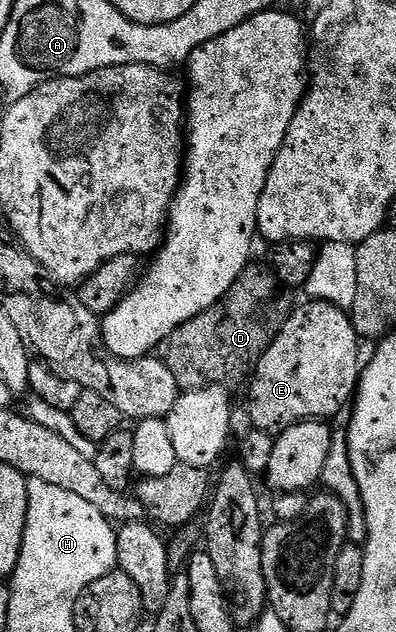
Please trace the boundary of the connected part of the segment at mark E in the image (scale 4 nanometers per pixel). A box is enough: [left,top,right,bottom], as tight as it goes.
[248,300,362,434]

